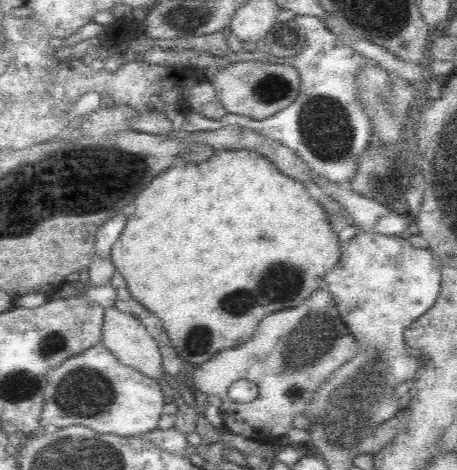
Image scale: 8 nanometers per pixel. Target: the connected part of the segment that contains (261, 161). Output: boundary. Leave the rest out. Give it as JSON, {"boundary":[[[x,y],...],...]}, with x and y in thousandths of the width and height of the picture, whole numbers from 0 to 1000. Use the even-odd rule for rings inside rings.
{"boundary":[[[481,317],[464,334],[435,345],[381,343],[363,364],[341,372],[298,419],[298,445],[280,462],[280,474],[265,491],[263,504],[243,526],[241,545],[249,568],[276,596],[284,630],[315,649],[319,657],[341,666],[354,681],[374,732],[383,738],[389,760],[407,764],[418,781],[435,779],[455,768],[473,751],[521,738],[547,726],[569,679],[582,670],[641,655],[656,649],[691,615],[711,611],[707,589],[731,568],[748,532],[748,511],[722,477],[722,455],[705,440],[700,423],[687,423],[670,402],[667,389],[626,372],[608,362],[608,353],[560,321],[543,317]]]}

